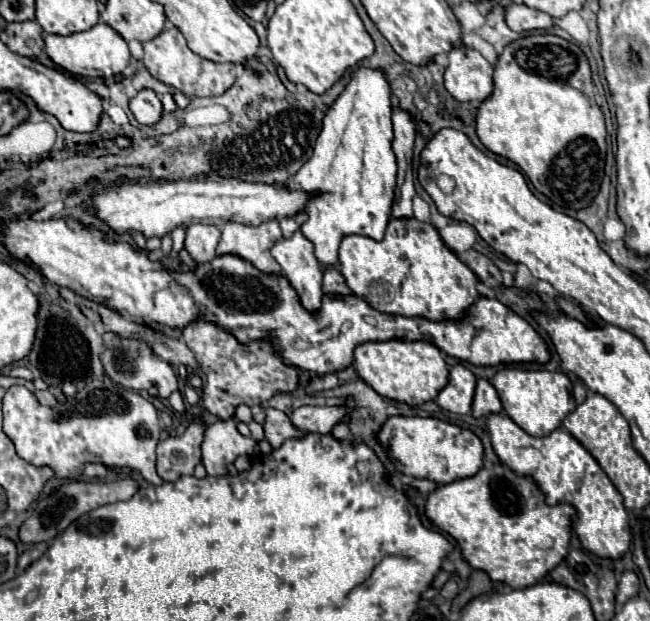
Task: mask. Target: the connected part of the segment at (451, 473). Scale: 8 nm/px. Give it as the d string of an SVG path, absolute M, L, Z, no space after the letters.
M390 416L382 428L378 430L376 438L384 444L390 456L404 464L404 476L412 478L426 478L438 484L448 484L460 478L474 476L482 466L484 448L478 436L470 430L458 428L454 424L436 420L436 418L404 418L404 416Z

